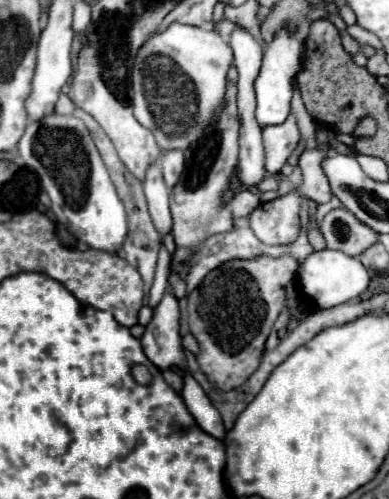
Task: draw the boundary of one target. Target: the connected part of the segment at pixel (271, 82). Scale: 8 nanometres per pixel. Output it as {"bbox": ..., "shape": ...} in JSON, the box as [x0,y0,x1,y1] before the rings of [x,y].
{"bbox":[255,29,303,127],"shape":[[[281,29],[275,39],[265,47],[263,65],[259,71],[259,77],[255,81],[255,93],[257,93],[257,121],[261,127],[267,125],[279,125],[289,117],[289,103],[291,103],[291,79],[301,69],[303,61],[303,43],[293,39],[293,35],[287,29]]]}

